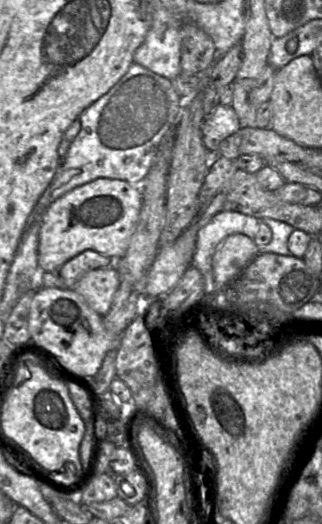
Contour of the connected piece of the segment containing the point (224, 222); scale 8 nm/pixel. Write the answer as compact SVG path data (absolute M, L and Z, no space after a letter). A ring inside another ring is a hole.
M221 211L197 233L196 249L192 258L192 266L203 276L204 294L216 293L212 256L217 245L231 234L244 234L254 239L259 229L259 219L237 211Z

